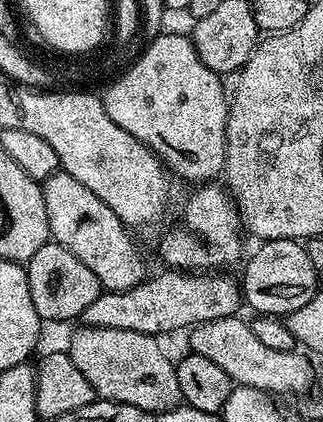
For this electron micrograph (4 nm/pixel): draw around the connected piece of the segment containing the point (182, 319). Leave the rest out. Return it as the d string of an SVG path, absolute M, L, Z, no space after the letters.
M170 267L162 270L156 277L148 276L137 287L125 291L113 291L112 293L100 291L97 299L85 307L81 318L82 324L89 328L105 327L117 328L120 331L141 331L152 335L164 335L163 333L175 333L178 329L184 331L201 323L216 321L222 317L233 317L240 312L239 305L244 304L243 290L240 282L230 277L227 271L184 271Z

